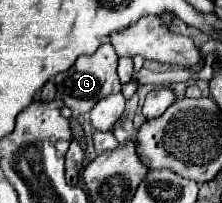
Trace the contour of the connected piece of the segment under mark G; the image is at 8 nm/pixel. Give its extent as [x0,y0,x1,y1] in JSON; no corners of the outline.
[56,42,122,114]

